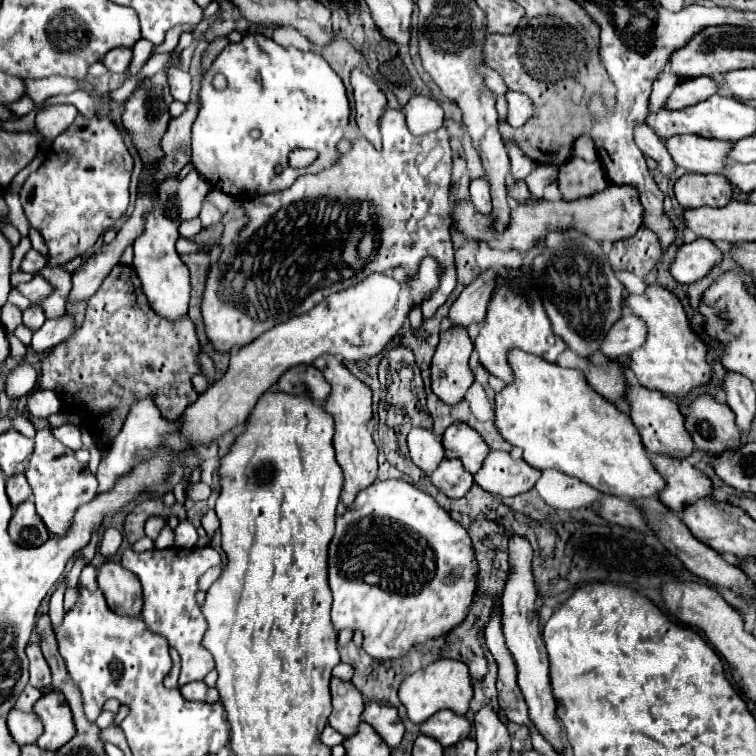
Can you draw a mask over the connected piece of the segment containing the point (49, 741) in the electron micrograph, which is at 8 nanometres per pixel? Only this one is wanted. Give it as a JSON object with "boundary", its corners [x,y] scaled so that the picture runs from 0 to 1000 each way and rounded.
{"boundary":[[[66,914],[56,919],[45,933],[48,946],[58,959],[58,970],[50,975],[50,988],[61,993],[77,993],[85,983],[90,983],[101,964],[95,956],[93,935],[79,914]]]}

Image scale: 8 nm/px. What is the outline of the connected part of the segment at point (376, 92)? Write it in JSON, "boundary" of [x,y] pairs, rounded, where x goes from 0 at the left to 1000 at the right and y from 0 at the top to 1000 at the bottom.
{"boundary":[[[476,91],[466,94],[466,115],[468,115],[474,171],[497,197],[503,197],[500,157],[508,149],[511,128],[503,120],[503,115],[487,99],[481,99]]]}

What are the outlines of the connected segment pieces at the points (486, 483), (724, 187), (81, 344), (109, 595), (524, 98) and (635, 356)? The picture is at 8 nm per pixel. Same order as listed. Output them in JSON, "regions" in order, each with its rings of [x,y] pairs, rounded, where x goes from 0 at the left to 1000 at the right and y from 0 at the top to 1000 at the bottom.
{"regions":[[[[648,597],[627,636],[646,652],[659,657],[680,657],[696,652],[712,636],[714,623],[693,607],[677,607],[675,599]]],[[[905,229],[892,242],[892,258],[907,276],[921,276],[929,271],[958,274],[968,266],[968,255],[968,245],[952,231]]],[[[153,351],[138,369],[135,380],[119,393],[108,433],[98,438],[90,451],[74,456],[66,472],[56,478],[53,515],[71,515],[82,528],[85,544],[95,544],[95,538],[106,541],[108,554],[122,567],[130,589],[146,589],[151,575],[159,573],[164,552],[169,549],[177,528],[201,525],[214,549],[228,557],[233,557],[238,546],[259,530],[262,520],[254,512],[251,499],[265,491],[259,480],[262,464],[265,456],[251,419],[243,417],[238,425],[230,427],[222,427],[217,419],[212,422],[209,414],[201,414],[180,358],[167,351]]],[[[140,742],[130,750],[127,766],[148,808],[159,813],[185,813],[185,769],[180,769],[180,763],[169,758],[169,753],[164,753],[156,742]]],[[[672,120],[669,123],[669,134],[672,134],[672,163],[677,168],[690,168],[696,165],[696,160],[704,155],[706,142],[704,142],[704,131],[693,123],[683,123],[683,120]]],[[[862,374],[849,390],[831,390],[825,396],[825,403],[831,403],[833,414],[847,419],[857,435],[852,456],[831,470],[833,488],[839,491],[847,509],[870,515],[881,522],[905,525],[918,512],[937,507],[939,483],[934,475],[934,456],[915,440],[902,401],[884,382]]]]}

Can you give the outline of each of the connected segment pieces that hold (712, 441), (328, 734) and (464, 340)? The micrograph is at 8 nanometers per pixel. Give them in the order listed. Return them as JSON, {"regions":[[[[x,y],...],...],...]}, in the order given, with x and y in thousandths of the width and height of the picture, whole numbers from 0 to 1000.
{"regions":[[[[926,520],[910,536],[907,570],[918,589],[937,599],[955,599],[979,589],[979,567],[971,560],[968,541],[937,520]]],[[[431,959],[431,962],[429,962],[429,967],[426,967],[426,975],[423,975],[423,978],[426,978],[426,983],[429,983],[429,985],[434,985],[434,988],[450,985],[450,983],[455,980],[455,975],[452,975],[444,964],[439,964],[437,959]]],[[[601,433],[582,443],[579,462],[571,475],[571,517],[590,536],[614,530],[627,499],[619,483],[627,456],[616,435]]]]}

